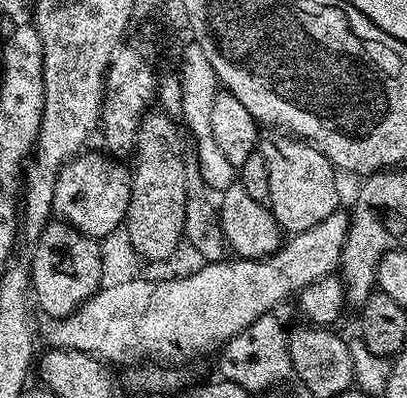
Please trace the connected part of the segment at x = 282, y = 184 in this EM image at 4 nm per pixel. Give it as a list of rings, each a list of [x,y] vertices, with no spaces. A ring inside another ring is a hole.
[[[283,131],[264,132],[261,141],[261,152],[265,163],[269,167],[269,195],[267,201],[271,214],[275,217],[280,230],[291,235],[307,231],[309,227],[316,226],[317,223],[328,218],[329,215],[333,215],[340,208],[339,185],[335,182],[337,170],[324,153],[314,149],[306,141],[294,135],[288,135]]]

